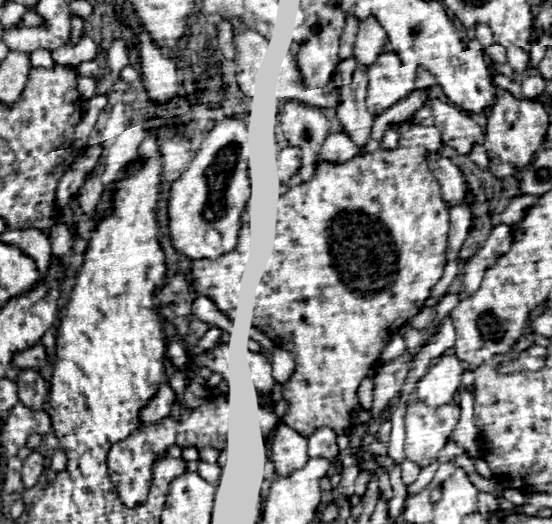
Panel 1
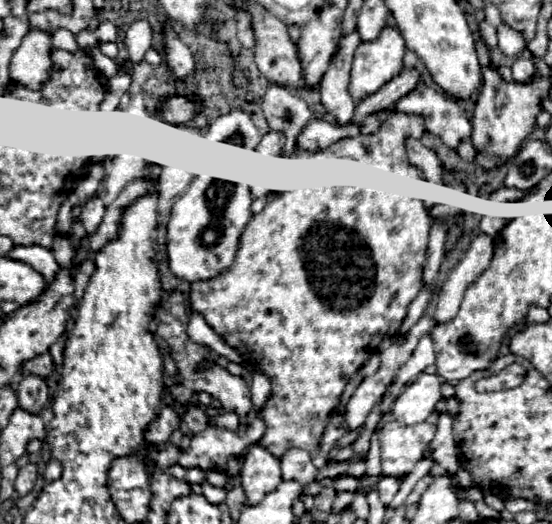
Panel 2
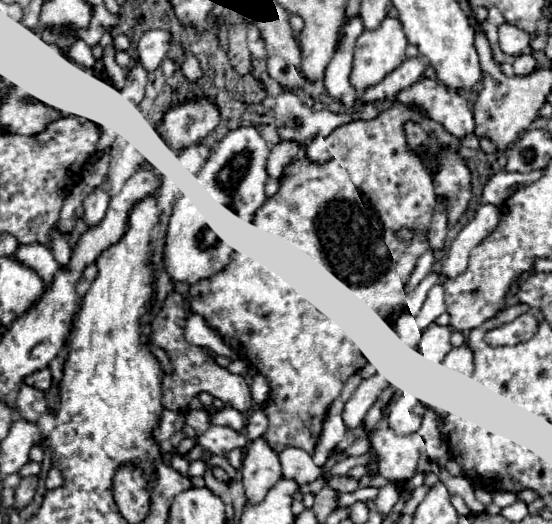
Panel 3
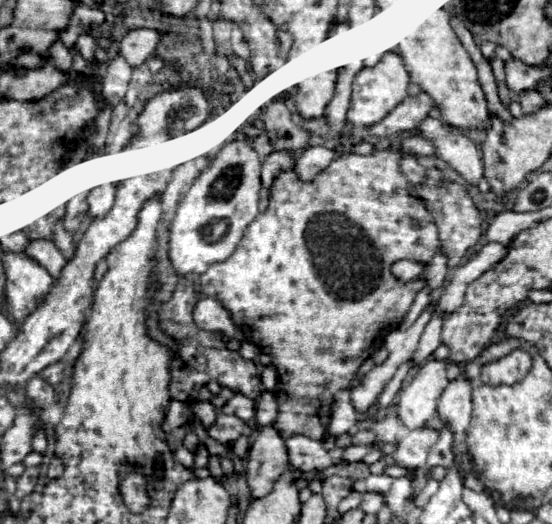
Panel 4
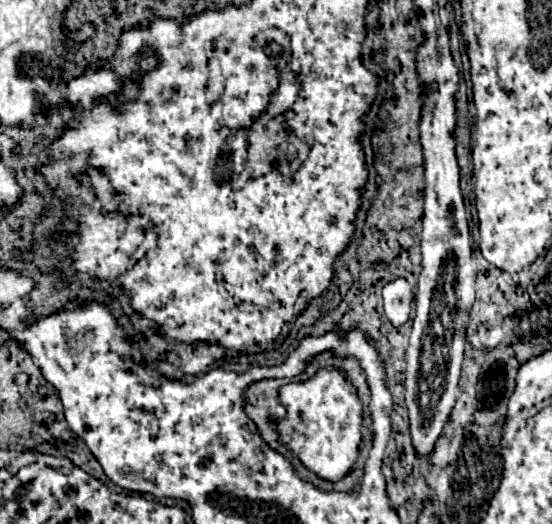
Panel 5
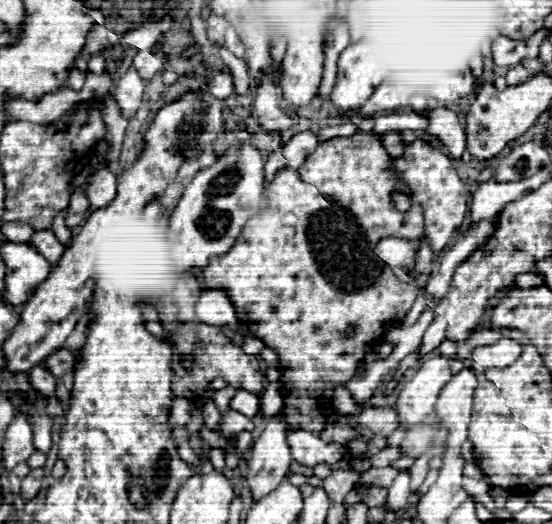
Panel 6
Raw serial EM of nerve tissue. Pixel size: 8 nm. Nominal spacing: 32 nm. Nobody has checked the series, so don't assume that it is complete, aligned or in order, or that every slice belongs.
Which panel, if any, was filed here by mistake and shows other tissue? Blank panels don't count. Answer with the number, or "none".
5

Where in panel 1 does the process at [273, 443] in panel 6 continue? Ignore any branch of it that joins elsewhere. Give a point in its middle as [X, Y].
[289, 450]

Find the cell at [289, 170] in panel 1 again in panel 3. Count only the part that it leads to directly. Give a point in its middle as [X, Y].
[285, 153]

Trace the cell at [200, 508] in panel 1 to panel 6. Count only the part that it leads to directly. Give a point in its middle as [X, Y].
[200, 514]

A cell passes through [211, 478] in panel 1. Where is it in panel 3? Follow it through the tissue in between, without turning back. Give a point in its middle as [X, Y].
[216, 487]

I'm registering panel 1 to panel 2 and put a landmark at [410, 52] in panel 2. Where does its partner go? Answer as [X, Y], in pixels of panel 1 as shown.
[422, 69]

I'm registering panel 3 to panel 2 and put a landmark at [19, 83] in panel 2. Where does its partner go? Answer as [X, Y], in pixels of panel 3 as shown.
[12, 127]

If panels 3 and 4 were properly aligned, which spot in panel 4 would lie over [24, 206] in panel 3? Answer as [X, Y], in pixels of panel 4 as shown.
[19, 179]

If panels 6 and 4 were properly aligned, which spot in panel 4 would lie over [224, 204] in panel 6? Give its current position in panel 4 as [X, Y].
[222, 210]

